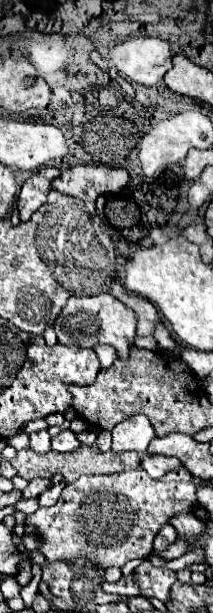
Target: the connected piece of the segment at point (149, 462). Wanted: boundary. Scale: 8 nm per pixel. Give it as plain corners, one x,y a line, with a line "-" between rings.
144,455
142,457
142,469
148,471
150,477
160,479
172,469
180,469
182,463
176,457
164,457
164,455

